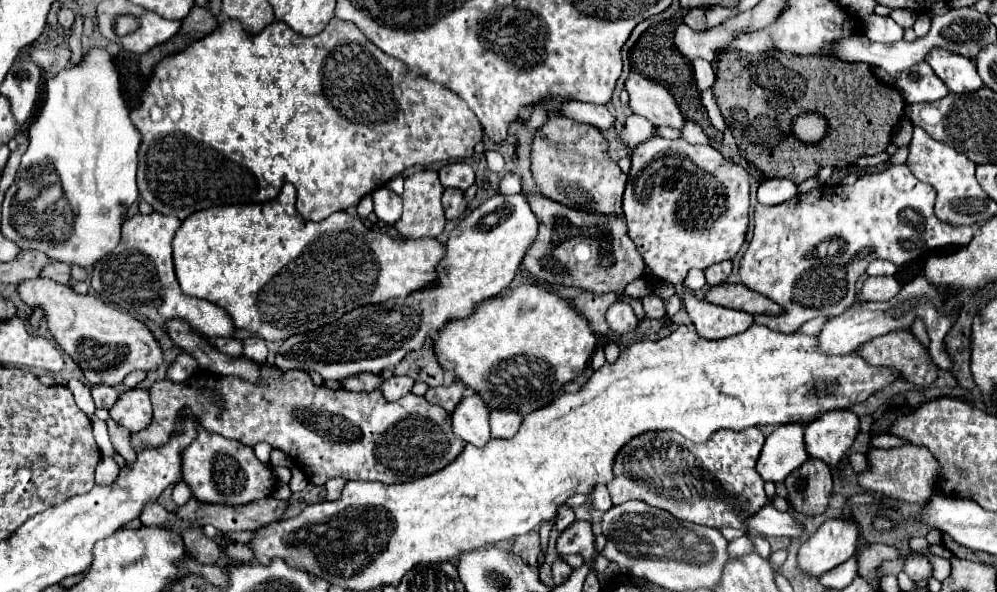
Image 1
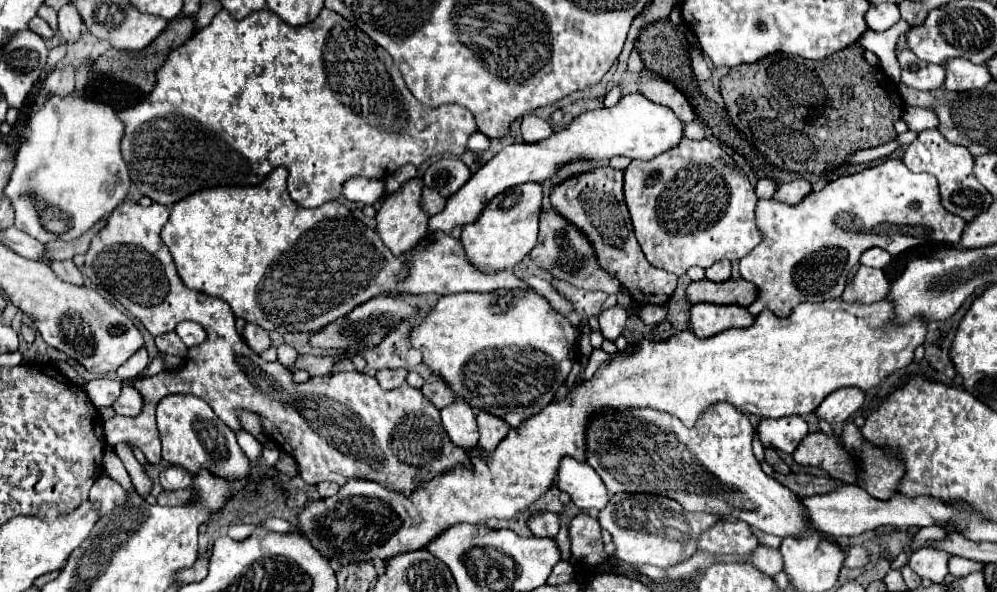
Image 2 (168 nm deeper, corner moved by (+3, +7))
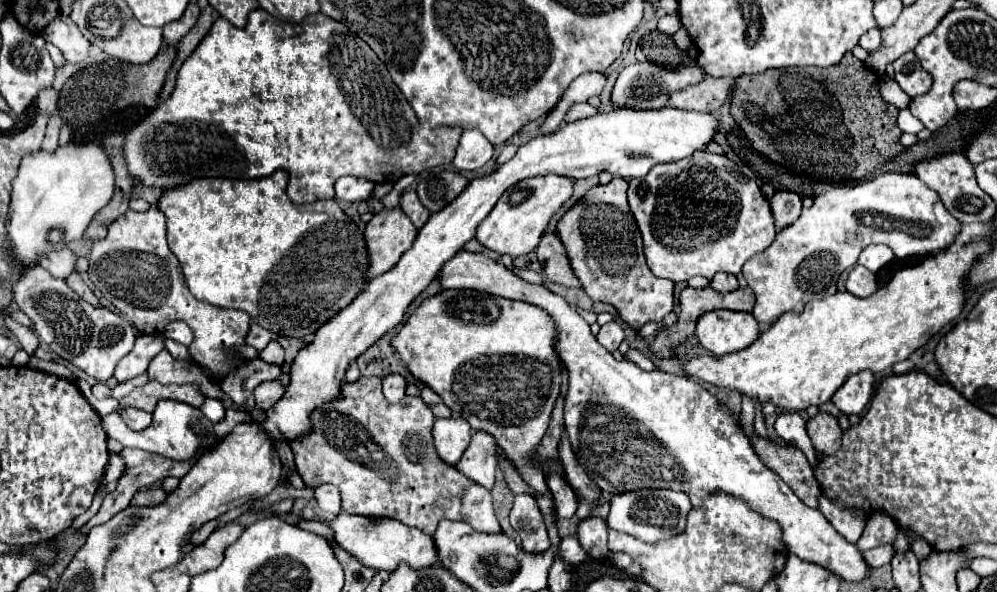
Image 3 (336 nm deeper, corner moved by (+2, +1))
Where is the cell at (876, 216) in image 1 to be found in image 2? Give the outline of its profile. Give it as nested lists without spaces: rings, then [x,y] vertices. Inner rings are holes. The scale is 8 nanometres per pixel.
[[[888,159],[876,167],[844,175],[830,181],[822,191],[806,195],[800,203],[788,205],[776,199],[758,201],[756,227],[762,233],[760,245],[756,245],[744,259],[740,259],[740,275],[758,287],[758,299],[748,307],[756,317],[762,309],[770,309],[778,317],[788,317],[800,303],[820,303],[840,297],[848,273],[858,265],[860,255],[870,247],[882,247],[890,255],[900,255],[906,249],[924,243],[952,243],[960,241],[966,221],[948,213],[940,205],[938,181],[928,173],[912,173],[900,159]],[[852,217],[858,219],[864,233],[852,233]]]

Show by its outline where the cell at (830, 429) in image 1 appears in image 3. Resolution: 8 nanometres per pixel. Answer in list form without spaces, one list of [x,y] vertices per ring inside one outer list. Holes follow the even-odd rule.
[[[869,371],[855,373],[853,377],[849,377],[849,381],[845,381],[845,385],[841,385],[841,389],[837,389],[833,403],[841,413],[861,413],[871,399],[873,381],[875,377],[871,379]]]

